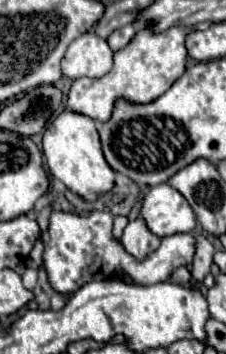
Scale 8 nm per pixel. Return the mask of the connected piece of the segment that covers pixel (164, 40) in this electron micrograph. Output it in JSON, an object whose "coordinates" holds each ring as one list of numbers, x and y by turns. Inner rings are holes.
{"coordinates":[[200,23,196,27,170,27,160,35,152,35,148,29,140,29,136,37,118,53,114,53,114,67,108,75,100,79,76,79,68,93,66,107,72,113,86,115,94,121,106,123,112,117,112,107,116,107,116,99,124,99,126,103,152,103,172,87,172,83,186,69,186,47,184,37,194,29,206,29,210,23]]}

